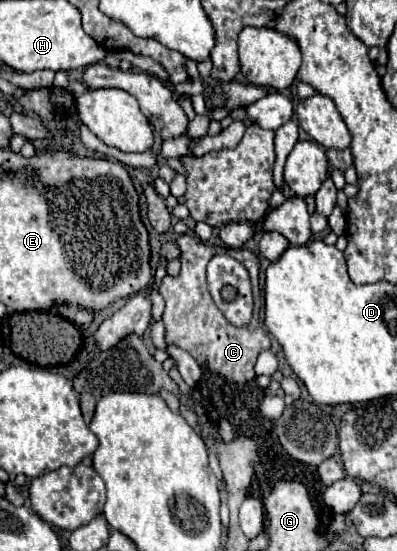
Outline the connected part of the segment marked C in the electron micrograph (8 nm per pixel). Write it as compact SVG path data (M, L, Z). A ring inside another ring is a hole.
M182 234L176 240L176 246L180 248L182 268L180 268L178 276L164 276L164 280L158 288L166 300L166 310L162 314L162 322L166 326L166 342L190 352L192 358L200 366L208 366L212 372L224 376L228 382L246 384L246 382L254 380L256 378L254 362L262 350L270 348L270 338L264 332L264 328L260 326L260 318L258 318L258 310L262 307L263 300L261 290L258 289L260 262L258 262L256 254L248 248L228 248L228 246L220 246L220 244L216 244L216 246L204 244L196 236L190 236L190 234ZM214 254L228 254L228 256L240 260L246 266L246 270L250 272L256 304L254 304L254 316L248 326L232 326L230 322L226 322L226 318L218 310L214 310L214 302L206 288L206 264L210 262L210 258Z

